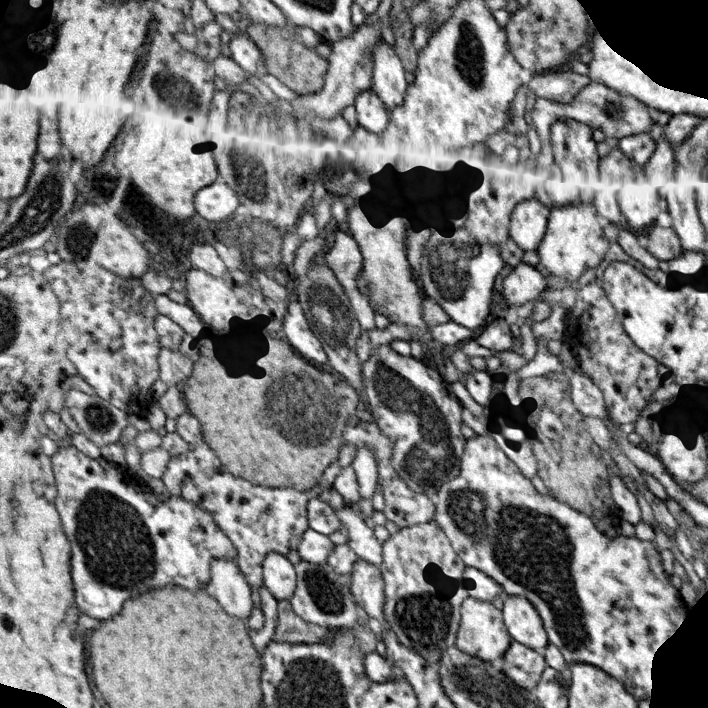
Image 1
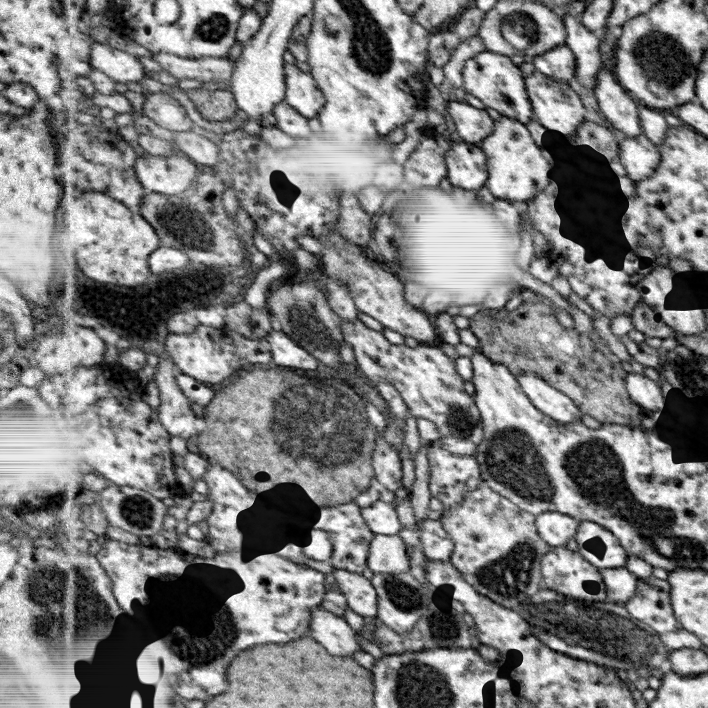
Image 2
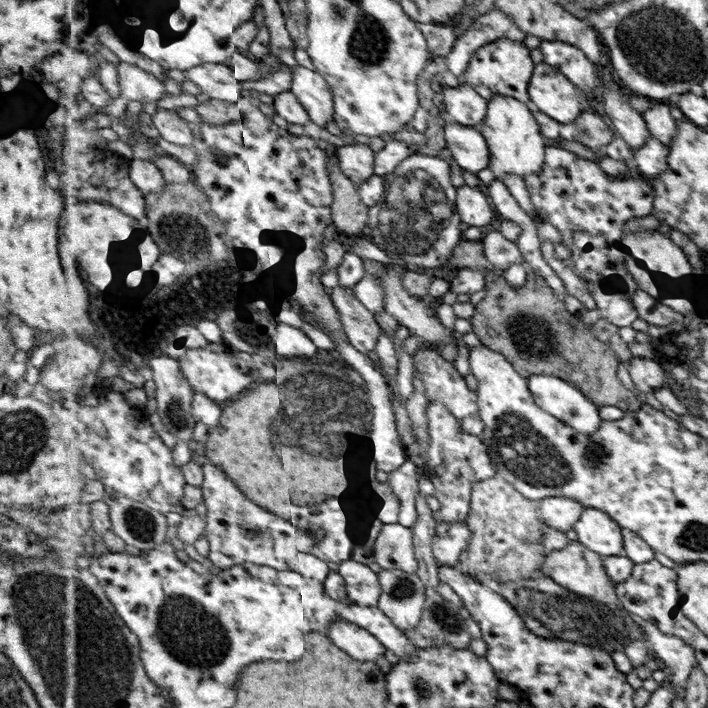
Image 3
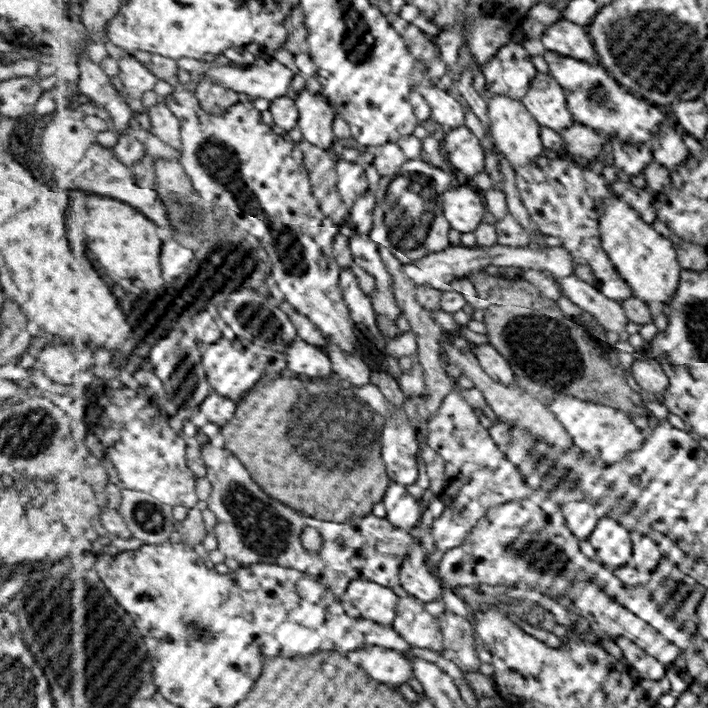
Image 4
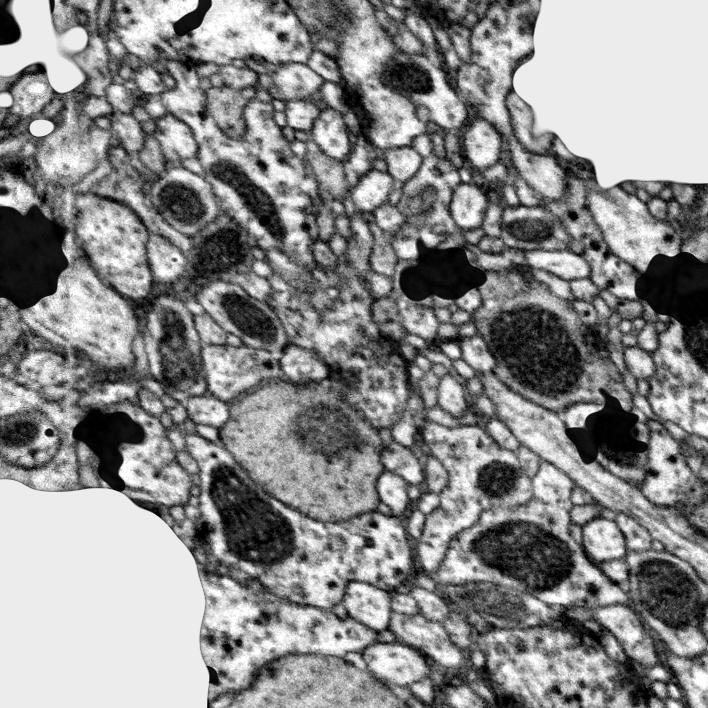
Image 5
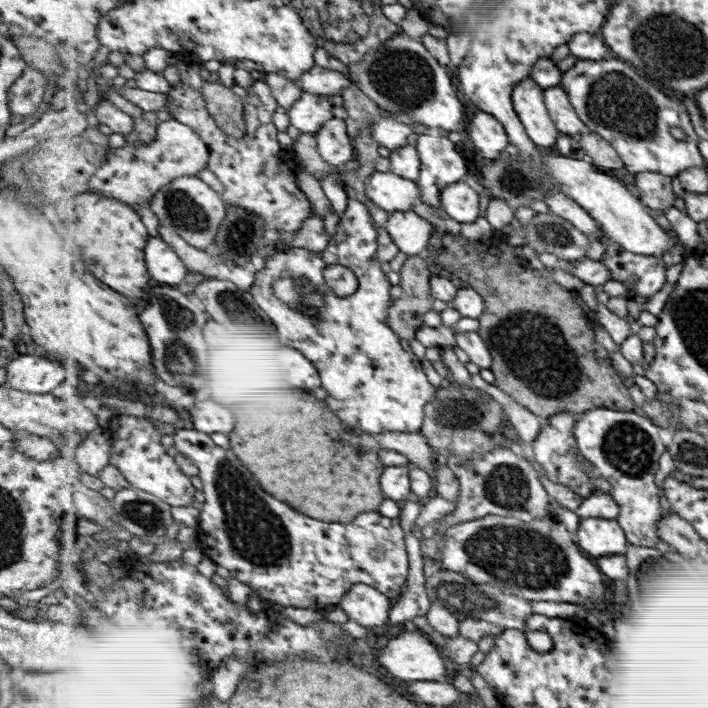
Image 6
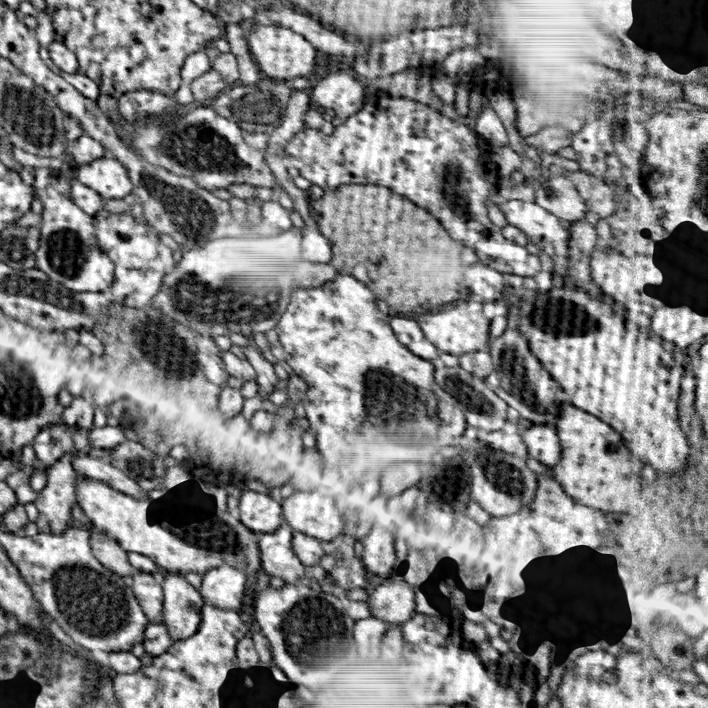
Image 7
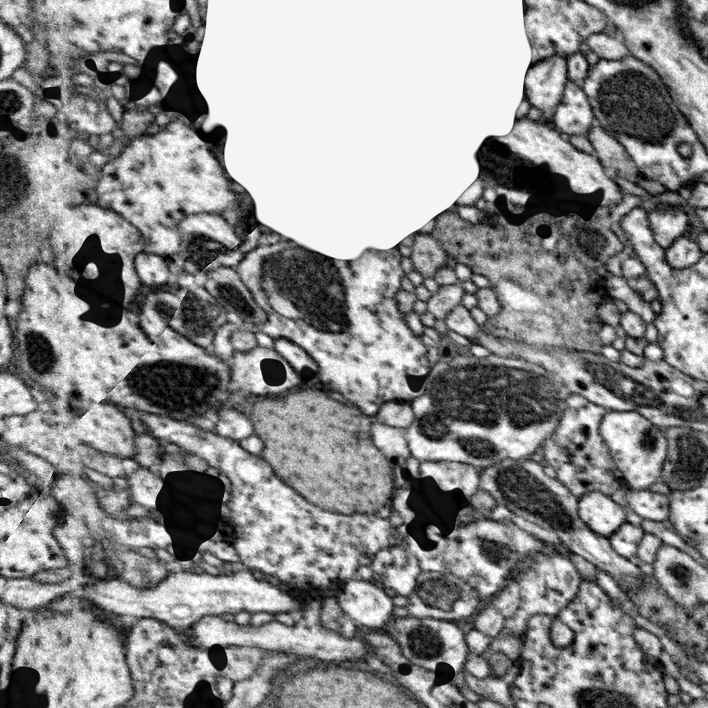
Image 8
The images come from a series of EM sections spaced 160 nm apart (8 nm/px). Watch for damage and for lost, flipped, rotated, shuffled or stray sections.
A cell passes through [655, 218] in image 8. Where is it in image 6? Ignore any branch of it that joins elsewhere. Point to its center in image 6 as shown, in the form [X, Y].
[657, 191]

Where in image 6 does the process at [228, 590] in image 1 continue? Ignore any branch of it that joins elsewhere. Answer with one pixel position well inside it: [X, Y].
[413, 657]

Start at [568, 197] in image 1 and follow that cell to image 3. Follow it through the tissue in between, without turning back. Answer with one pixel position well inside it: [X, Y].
[465, 106]

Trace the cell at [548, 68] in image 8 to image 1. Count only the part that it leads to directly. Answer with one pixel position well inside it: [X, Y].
[575, 242]

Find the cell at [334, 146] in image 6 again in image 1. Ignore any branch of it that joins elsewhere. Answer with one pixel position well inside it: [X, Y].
[391, 85]

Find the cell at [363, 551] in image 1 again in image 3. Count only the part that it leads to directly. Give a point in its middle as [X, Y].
[450, 543]

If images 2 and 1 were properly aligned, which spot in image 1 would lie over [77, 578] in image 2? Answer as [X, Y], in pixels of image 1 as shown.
[24, 466]

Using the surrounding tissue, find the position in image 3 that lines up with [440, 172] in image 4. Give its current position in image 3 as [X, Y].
[448, 163]

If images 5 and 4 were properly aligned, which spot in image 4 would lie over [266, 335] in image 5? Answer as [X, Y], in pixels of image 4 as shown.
[275, 337]

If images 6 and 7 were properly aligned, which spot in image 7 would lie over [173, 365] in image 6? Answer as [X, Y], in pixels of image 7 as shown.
[529, 340]

